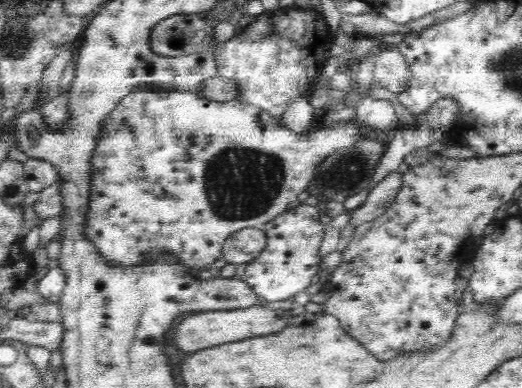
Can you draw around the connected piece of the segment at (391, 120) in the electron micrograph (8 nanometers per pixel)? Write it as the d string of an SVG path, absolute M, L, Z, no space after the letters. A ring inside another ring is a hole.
M364 98L356 104L356 112L357 121L373 130L390 133L399 126L395 108L384 99Z

